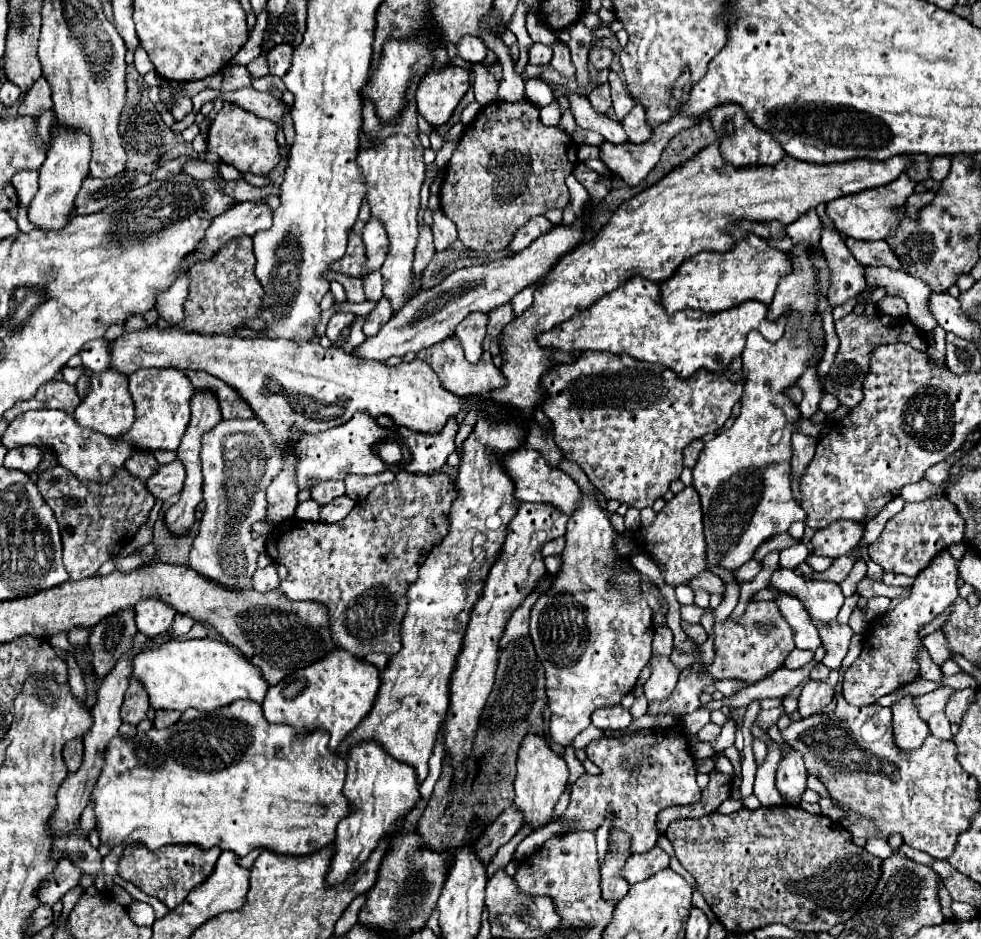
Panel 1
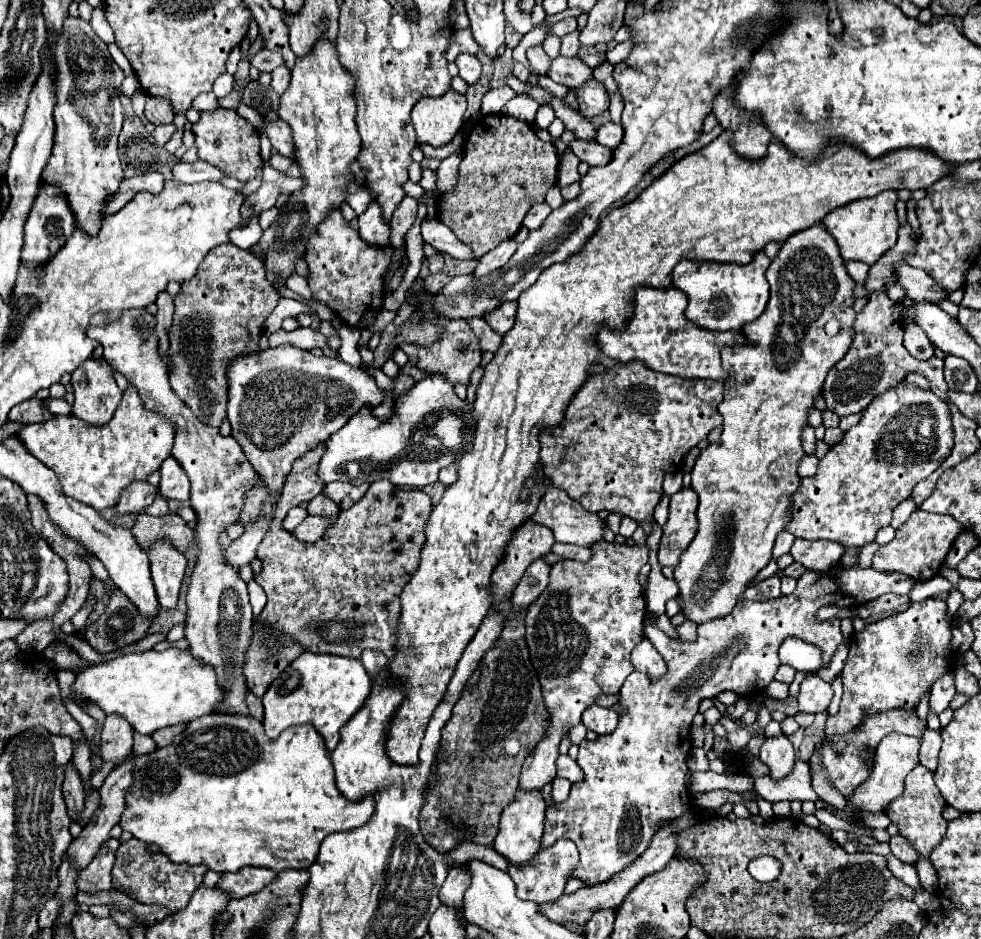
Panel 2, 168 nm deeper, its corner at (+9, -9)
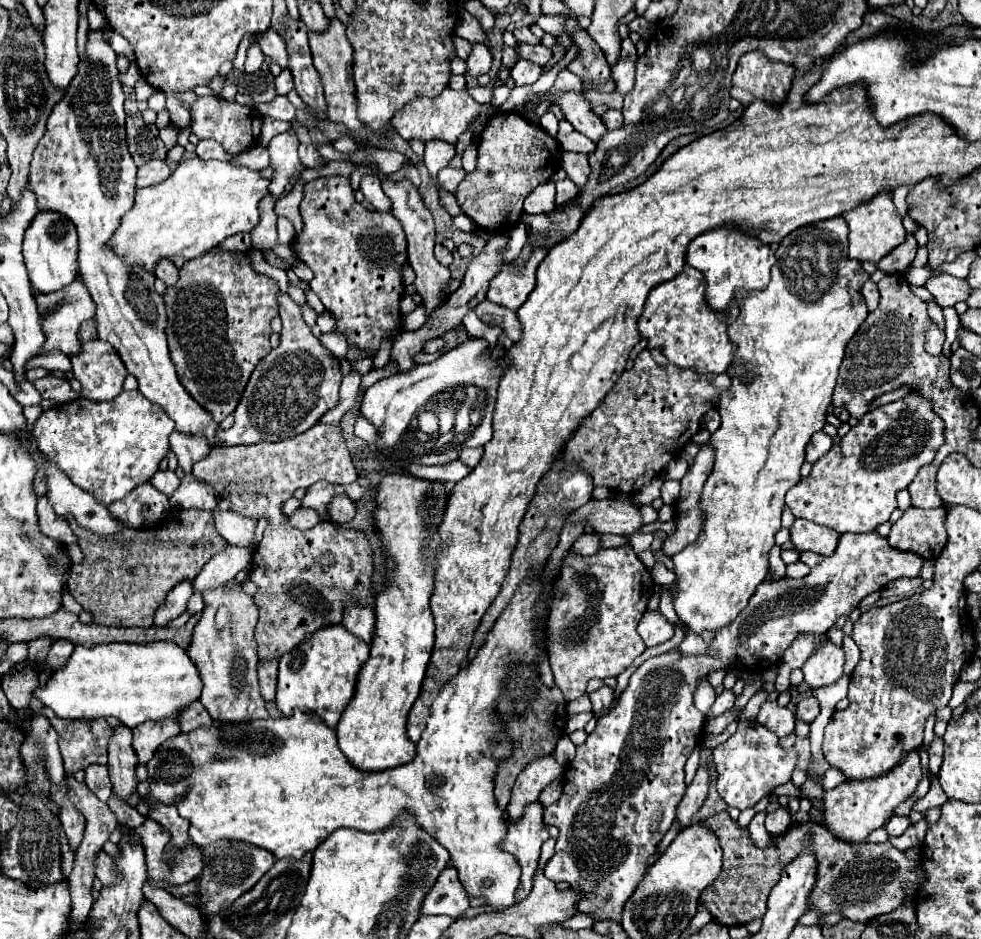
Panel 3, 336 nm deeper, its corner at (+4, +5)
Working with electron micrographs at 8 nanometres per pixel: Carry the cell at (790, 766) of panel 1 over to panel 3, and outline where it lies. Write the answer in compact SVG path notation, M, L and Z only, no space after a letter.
M764 702L758 718L756 718L762 726L766 726L770 732L774 732L778 738L786 738L794 732L794 712L790 712L788 708L778 706L776 702Z

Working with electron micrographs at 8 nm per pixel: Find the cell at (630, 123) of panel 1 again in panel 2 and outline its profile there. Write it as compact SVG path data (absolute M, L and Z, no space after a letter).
M609 122L609 124L603 124L597 128L597 134L595 134L595 140L607 148L617 148L623 140L623 128L621 124L615 124L615 122Z

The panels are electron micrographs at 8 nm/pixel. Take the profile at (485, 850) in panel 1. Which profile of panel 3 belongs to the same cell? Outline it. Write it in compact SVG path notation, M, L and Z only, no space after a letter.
M448 866L436 880L436 886L432 886L424 896L422 914L446 914L450 918L460 918L468 908L470 900L464 886L460 886L458 870Z

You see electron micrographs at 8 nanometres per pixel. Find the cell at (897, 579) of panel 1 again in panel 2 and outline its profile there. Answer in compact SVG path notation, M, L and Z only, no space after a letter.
M835 564L829 572L805 572L799 578L793 594L789 596L779 596L769 602L741 600L729 616L701 624L699 638L691 644L671 640L667 634L663 634L657 628L657 624L649 614L645 618L645 636L665 658L667 676L661 676L659 680L647 680L643 672L627 676L619 692L619 704L623 706L623 712L619 714L619 724L615 732L599 736L595 742L583 740L579 744L577 764L583 770L585 778L571 786L569 798L565 802L549 806L545 812L543 848L549 848L559 838L567 838L575 842L581 854L581 862L575 868L575 872L571 872L571 878L579 878L585 886L611 880L611 876L621 872L625 866L629 866L635 858L639 858L647 850L647 844L651 842L651 836L655 836L655 832L659 830L661 822L673 820L691 808L693 800L685 786L685 774L689 770L687 756L691 750L689 728L703 698L715 698L719 692L725 690L733 690L743 696L755 696L755 692L761 692L773 680L781 664L777 658L777 650L781 642L789 636L801 638L821 648L829 664L833 652L843 642L843 636L839 630L839 618L823 622L815 620L815 612L823 608L823 604L835 604L837 608L853 608L859 604L867 604L887 592L909 594L913 586L915 580L911 580L911 576L903 576L901 572L875 572L873 568L857 568L857 564L851 568Z

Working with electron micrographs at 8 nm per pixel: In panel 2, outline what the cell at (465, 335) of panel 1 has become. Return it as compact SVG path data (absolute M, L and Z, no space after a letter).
M471 318L469 320L471 330L475 332L475 336L479 338L481 350L489 350L489 352L497 352L497 348L501 346L503 338L483 320L483 318Z

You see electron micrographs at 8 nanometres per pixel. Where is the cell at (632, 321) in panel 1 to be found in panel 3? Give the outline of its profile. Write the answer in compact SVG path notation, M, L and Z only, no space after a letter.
M686 264L682 274L654 286L646 298L644 312L638 318L638 330L648 342L648 348L658 348L672 364L680 368L692 368L698 374L726 372L734 352L726 328L736 318L736 306L722 312L710 310L704 302L704 286L700 284L704 284L704 276Z

